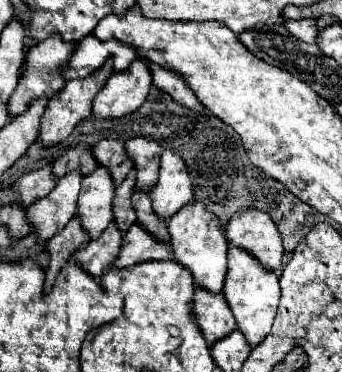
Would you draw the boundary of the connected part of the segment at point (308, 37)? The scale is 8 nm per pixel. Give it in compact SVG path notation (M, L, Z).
M308 18L308 20L282 20L282 26L302 42L312 44L318 38L318 26L316 26L314 18Z

